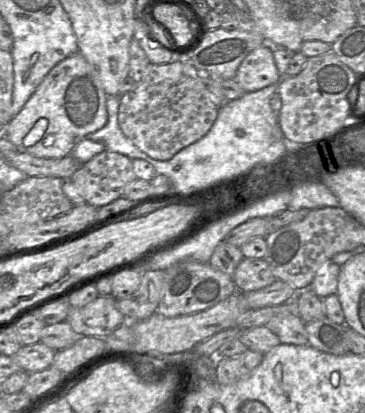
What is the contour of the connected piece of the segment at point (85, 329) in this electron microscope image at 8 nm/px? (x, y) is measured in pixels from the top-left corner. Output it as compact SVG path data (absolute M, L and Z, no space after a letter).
M98 296L81 308L70 307L66 322L83 336L105 338L125 323L125 316L115 306L111 296Z

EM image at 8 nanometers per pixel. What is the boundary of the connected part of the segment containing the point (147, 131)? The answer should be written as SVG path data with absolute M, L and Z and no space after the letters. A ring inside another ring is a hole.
M171 61L167 64L150 64L141 83L134 90L118 96L120 129L138 149L160 161L170 160L179 151L204 137L217 119L219 111L207 85L189 62Z

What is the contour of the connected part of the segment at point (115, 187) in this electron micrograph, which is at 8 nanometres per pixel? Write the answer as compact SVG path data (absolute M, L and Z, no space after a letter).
M104 150L80 165L70 181L85 203L99 208L122 197L125 187L136 178L130 158Z

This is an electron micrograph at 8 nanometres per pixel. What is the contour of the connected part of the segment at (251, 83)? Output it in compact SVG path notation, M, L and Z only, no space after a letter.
M265 44L244 58L233 79L250 93L278 84L281 78L274 61L273 46Z

